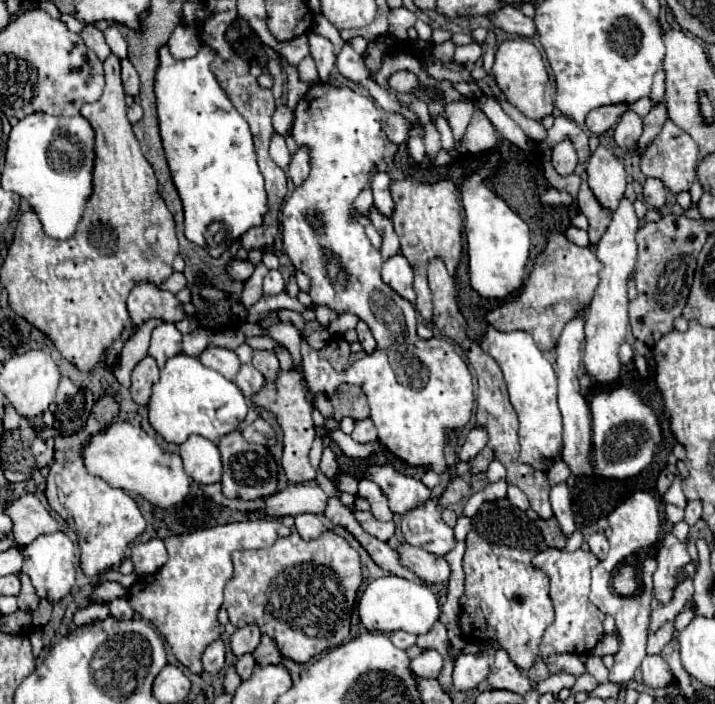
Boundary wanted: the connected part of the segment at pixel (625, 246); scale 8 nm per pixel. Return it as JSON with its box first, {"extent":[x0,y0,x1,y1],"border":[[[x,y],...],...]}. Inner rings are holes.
{"extent":[584,198,640,384],"border":[[[628,198],[620,200],[618,210],[612,214],[612,222],[608,226],[608,230],[604,232],[602,240],[596,246],[596,256],[602,262],[602,270],[598,272],[600,276],[600,284],[594,292],[594,298],[588,306],[586,312],[586,348],[584,348],[584,364],[586,364],[586,372],[588,376],[598,382],[598,384],[614,384],[618,374],[620,374],[620,360],[618,360],[618,346],[624,342],[626,330],[628,330],[628,282],[630,276],[636,274],[636,256],[638,256],[638,248],[636,248],[636,232],[640,230],[640,220],[634,212],[634,204]]]}

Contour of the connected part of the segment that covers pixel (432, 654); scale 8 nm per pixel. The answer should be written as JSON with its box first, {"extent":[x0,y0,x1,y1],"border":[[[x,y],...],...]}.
{"extent":[410,650,442,678],"border":[[[424,650],[420,656],[416,656],[410,664],[412,672],[422,678],[436,678],[442,668],[442,656],[436,650]]]}

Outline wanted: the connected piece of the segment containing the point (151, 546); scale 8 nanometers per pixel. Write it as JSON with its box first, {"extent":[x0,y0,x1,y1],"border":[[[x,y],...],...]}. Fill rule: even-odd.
{"extent":[130,540,168,576],"border":[[[158,540],[158,542],[134,544],[132,552],[130,552],[130,558],[134,562],[134,572],[138,576],[142,576],[142,574],[156,572],[168,560],[168,554],[166,554],[164,542]]]}

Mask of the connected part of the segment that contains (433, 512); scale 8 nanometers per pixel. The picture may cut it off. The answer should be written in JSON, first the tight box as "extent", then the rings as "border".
{"extent":[400,498,454,556],"border":[[[438,498],[406,512],[400,522],[404,542],[424,548],[436,556],[444,556],[454,546],[454,532],[440,518]]]}

